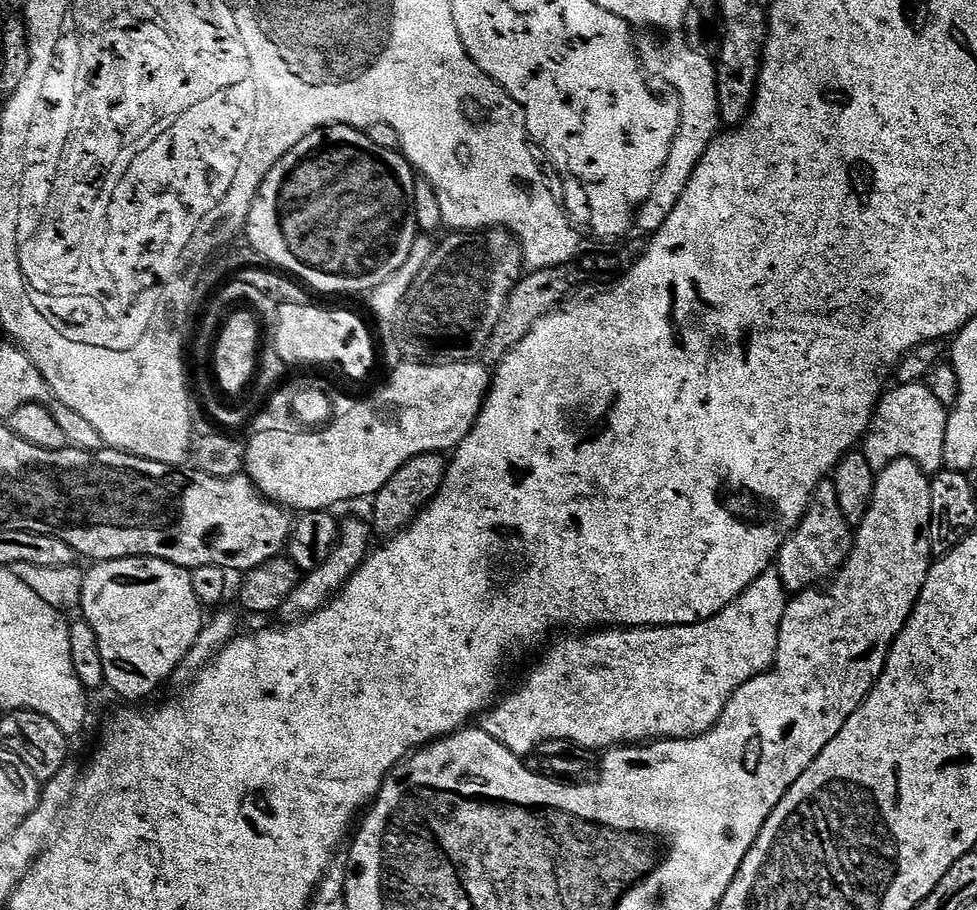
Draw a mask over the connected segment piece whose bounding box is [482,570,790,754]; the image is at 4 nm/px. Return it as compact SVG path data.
M769 570L764 572L754 583L748 587L740 597L737 598L734 602L730 602L730 606L726 606L717 616L712 616L708 620L700 620L697 624L674 624L671 626L649 626L646 628L618 628L615 630L592 630L587 634L580 634L584 636L572 636L569 640L560 640L556 645L553 646L552 649L549 650L548 653L544 656L544 661L541 662L540 665L537 666L536 669L533 670L532 673L528 676L528 681L525 682L524 685L521 686L517 692L512 692L508 697L505 698L504 701L501 699L499 703L495 705L491 710L483 713L482 716L482 727L485 732L490 733L490 735L496 740L501 740L511 752L517 754L525 754L524 752L528 752L531 750L539 749L541 744L547 742L547 740L569 740L570 742L574 742L578 746L582 746L583 748L589 750L597 750L596 748L600 748L599 750L607 750L609 748L614 748L617 746L635 746L641 742L652 741L655 742L661 738L666 740L687 740L689 736L700 736L703 732L709 732L709 730L716 725L718 722L718 718L722 713L724 713L724 707L726 706L726 702L735 692L739 690L743 684L748 680L753 680L756 676L762 675L769 668L771 668L775 662L776 651L778 650L778 642L779 642L779 624L782 622L783 612L786 610L790 601L789 593L785 591L782 578L779 576L776 570Z

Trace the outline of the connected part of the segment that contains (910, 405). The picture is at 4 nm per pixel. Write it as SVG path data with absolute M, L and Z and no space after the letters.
M927 383L896 384L881 395L872 426L863 441L862 451L870 466L883 470L896 460L913 460L926 474L935 474L945 467L944 443L950 412L938 402Z

